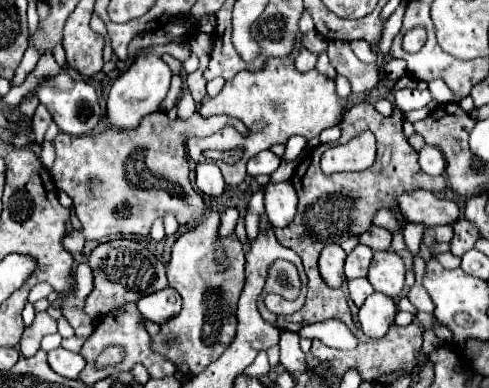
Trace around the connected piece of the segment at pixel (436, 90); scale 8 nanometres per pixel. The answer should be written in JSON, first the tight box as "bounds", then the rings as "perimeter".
{"bounds":[428,81,458,103],"perimeter":[[[430,81],[430,83],[428,83],[428,89],[430,89],[430,93],[434,95],[434,99],[436,99],[438,103],[452,103],[452,101],[458,101],[456,95],[454,95],[442,81]]]}

